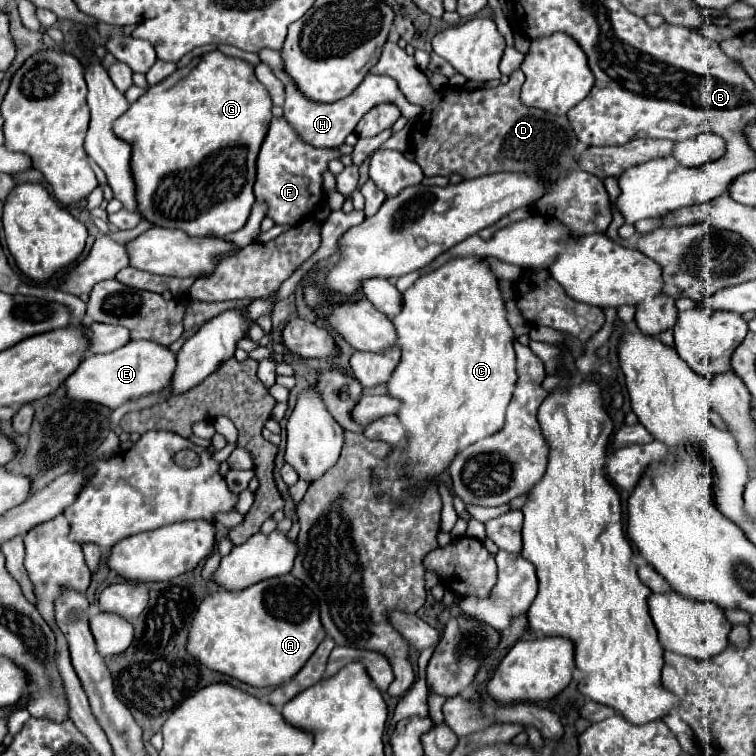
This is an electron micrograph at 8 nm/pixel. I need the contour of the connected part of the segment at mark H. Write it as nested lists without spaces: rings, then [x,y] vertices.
[[[264,48],[258,52],[260,56],[260,62],[270,66],[272,72],[276,74],[278,80],[282,80],[284,84],[284,90],[286,90],[286,110],[284,110],[284,116],[286,120],[294,126],[294,130],[302,136],[302,140],[306,140],[308,144],[316,146],[316,148],[338,148],[340,144],[344,144],[346,136],[354,132],[356,124],[360,122],[360,118],[372,110],[376,104],[382,104],[382,102],[390,102],[390,104],[396,104],[402,112],[404,118],[408,120],[416,120],[420,114],[422,114],[422,108],[410,104],[404,94],[398,90],[398,84],[396,80],[390,80],[390,76],[378,76],[378,74],[368,74],[360,88],[356,88],[350,96],[342,98],[342,100],[336,100],[336,102],[330,102],[330,104],[320,104],[316,100],[310,100],[306,98],[298,86],[294,84],[294,80],[284,72],[284,64],[282,64],[282,56],[278,50],[270,50],[270,48]]]

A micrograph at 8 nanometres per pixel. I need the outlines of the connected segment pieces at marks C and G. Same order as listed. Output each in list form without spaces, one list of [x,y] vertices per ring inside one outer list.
[[[456,258],[456,260],[448,260],[444,266],[440,266],[438,270],[430,272],[430,274],[422,274],[418,278],[418,282],[408,288],[404,294],[402,294],[402,312],[398,316],[392,318],[392,324],[396,328],[396,334],[398,334],[398,348],[402,350],[402,358],[398,362],[398,366],[394,368],[390,380],[386,382],[386,388],[388,388],[388,396],[400,400],[400,410],[398,410],[398,418],[406,430],[406,438],[398,444],[396,448],[396,454],[394,454],[394,460],[384,466],[378,476],[382,478],[384,482],[384,492],[392,494],[394,498],[406,494],[408,486],[424,486],[428,484],[430,480],[436,480],[450,464],[452,460],[462,452],[462,448],[474,444],[476,440],[482,440],[490,434],[496,434],[502,426],[504,426],[504,414],[506,414],[506,406],[512,398],[512,392],[514,392],[514,384],[516,384],[516,356],[514,356],[514,348],[512,348],[512,342],[514,342],[514,332],[506,320],[506,310],[504,310],[504,300],[502,300],[502,294],[500,294],[500,288],[498,288],[498,278],[492,274],[490,266],[484,264],[480,258]]]
[[[218,50],[204,54],[200,58],[200,62],[182,80],[172,84],[172,76],[170,76],[170,78],[162,80],[160,84],[150,86],[148,92],[144,96],[140,96],[114,122],[114,128],[112,128],[116,136],[120,136],[124,142],[128,142],[132,146],[130,170],[132,170],[132,178],[136,184],[136,202],[138,202],[138,214],[142,216],[142,220],[148,220],[152,226],[160,226],[160,228],[180,228],[188,236],[226,236],[230,232],[240,230],[246,224],[246,220],[250,216],[250,208],[254,204],[252,186],[254,186],[254,178],[256,178],[256,156],[258,156],[260,144],[268,132],[270,120],[272,120],[272,100],[270,100],[268,92],[264,90],[264,86],[258,82],[256,74],[254,74],[254,66],[250,66],[248,62],[244,62],[240,58],[228,58]]]

